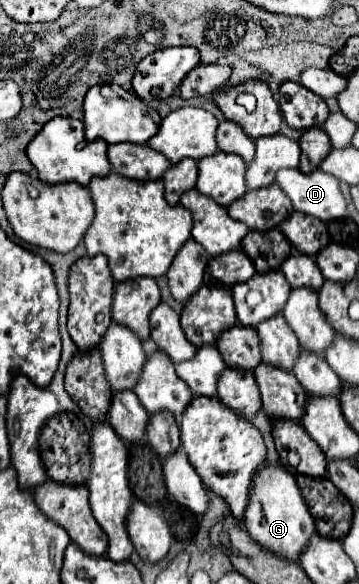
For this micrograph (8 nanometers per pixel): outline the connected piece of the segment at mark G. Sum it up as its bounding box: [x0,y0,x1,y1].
[244,464,316,562]

